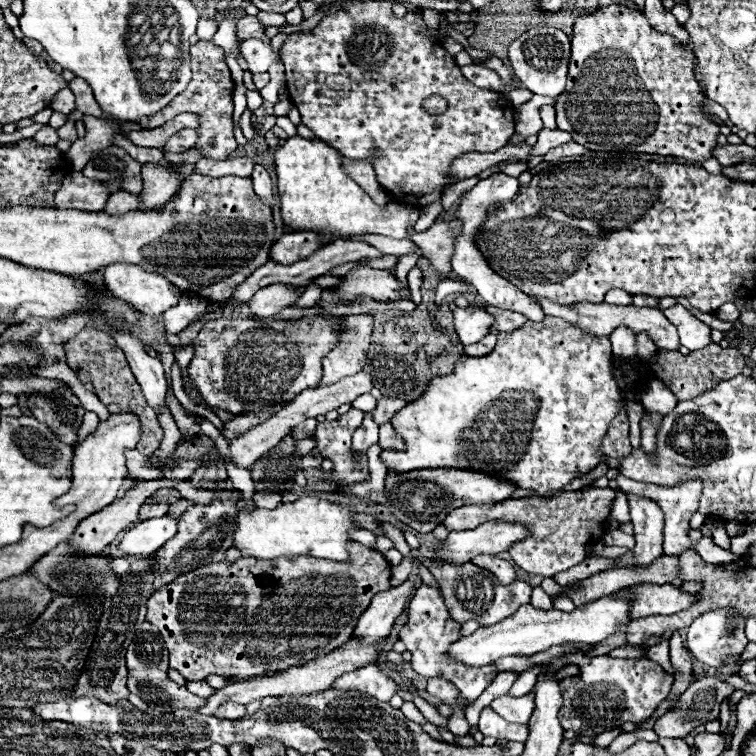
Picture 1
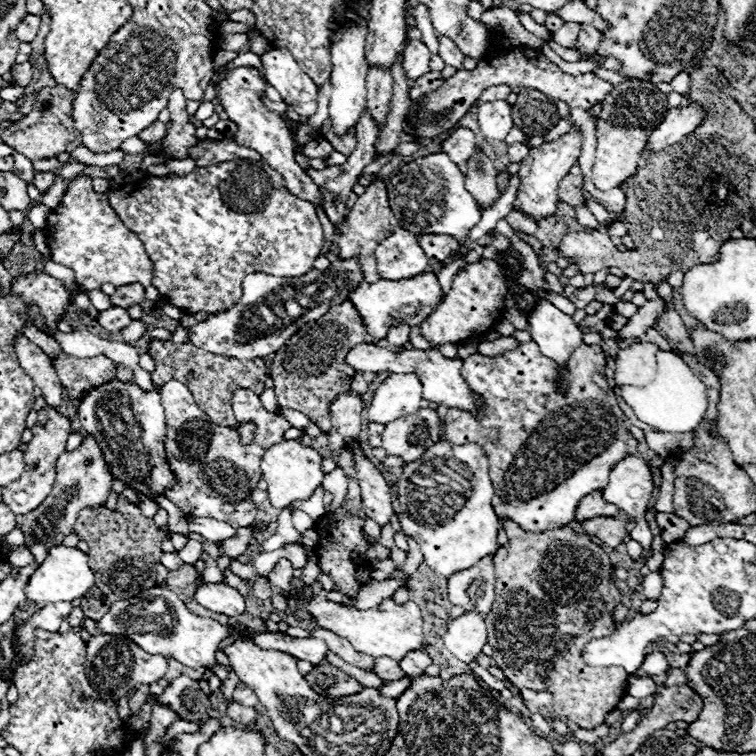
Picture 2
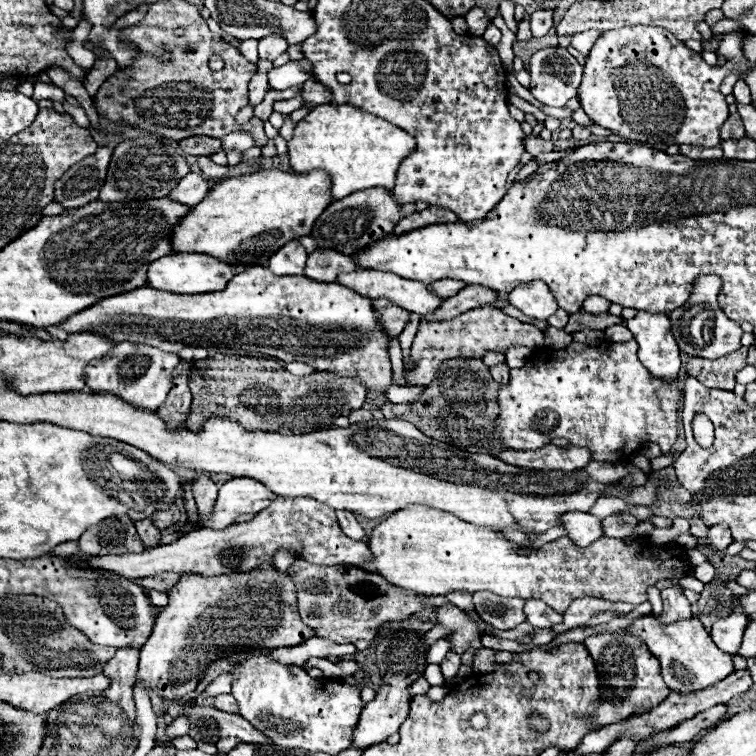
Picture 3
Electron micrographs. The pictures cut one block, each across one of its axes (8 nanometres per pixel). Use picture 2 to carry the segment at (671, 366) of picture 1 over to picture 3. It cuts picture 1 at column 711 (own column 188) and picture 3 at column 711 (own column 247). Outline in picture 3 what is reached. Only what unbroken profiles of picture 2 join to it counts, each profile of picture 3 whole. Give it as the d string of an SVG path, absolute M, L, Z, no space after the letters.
M742 346L736 354L728 354L724 358L718 358L716 362L708 362L706 358L690 358L686 364L686 372L708 388L734 390L734 376L746 366L746 356L748 348Z

